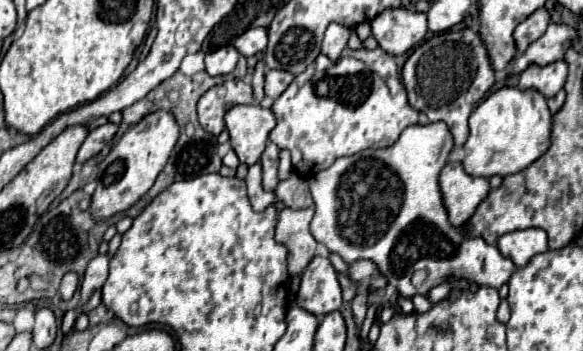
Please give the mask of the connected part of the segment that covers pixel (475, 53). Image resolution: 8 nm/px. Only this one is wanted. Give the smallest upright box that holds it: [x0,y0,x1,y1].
[402,30,494,148]

